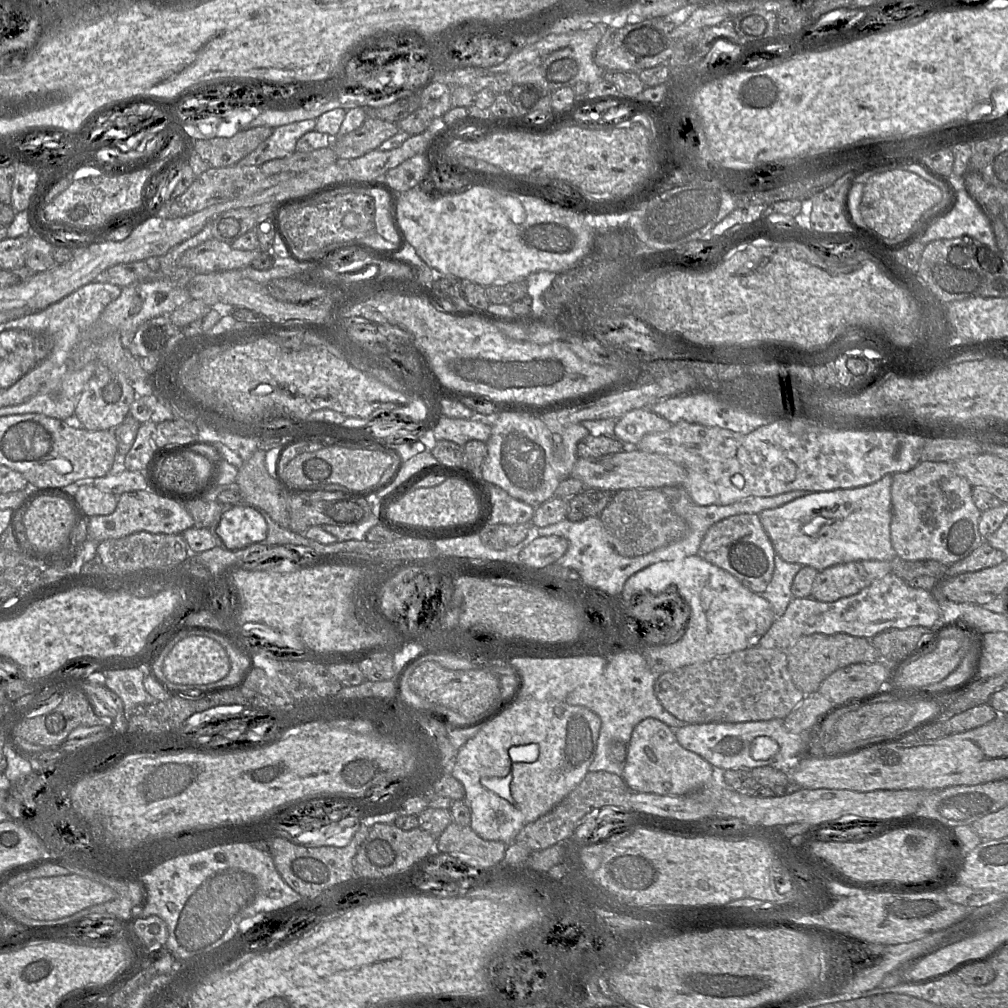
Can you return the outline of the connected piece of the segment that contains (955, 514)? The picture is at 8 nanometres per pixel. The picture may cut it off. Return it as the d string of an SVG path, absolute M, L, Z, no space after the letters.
M920 462L916 467L892 475L890 539L896 556L908 560L935 560L952 565L967 557L982 542L978 523L982 512L972 499L973 487L958 475L954 462Z

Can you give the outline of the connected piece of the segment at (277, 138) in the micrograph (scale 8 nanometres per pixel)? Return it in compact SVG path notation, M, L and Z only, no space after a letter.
M307 119L274 128L269 138L237 164L260 167L267 161L291 156L296 151L297 141L304 134L314 131L315 125L316 119Z

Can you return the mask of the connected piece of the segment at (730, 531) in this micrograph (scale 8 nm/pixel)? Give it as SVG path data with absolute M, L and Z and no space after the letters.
M739 514L712 525L701 541L697 555L729 572L757 594L766 590L773 575L775 550L758 514Z

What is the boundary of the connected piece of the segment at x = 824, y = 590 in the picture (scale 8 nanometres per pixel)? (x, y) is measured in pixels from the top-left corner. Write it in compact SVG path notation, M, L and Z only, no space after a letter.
M859 560L837 564L818 572L811 597L820 602L834 602L857 594L890 572L890 561Z

